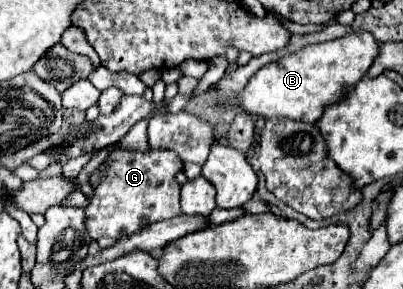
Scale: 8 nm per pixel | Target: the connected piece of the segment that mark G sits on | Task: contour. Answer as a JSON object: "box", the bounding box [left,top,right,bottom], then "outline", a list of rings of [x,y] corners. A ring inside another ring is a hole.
{"box":[86,149,182,239],"outline":[[[150,149],[150,153],[132,153],[132,151],[112,151],[112,165],[106,177],[100,177],[98,171],[90,175],[94,187],[94,197],[90,207],[86,207],[86,227],[94,239],[112,237],[120,239],[122,235],[136,233],[140,227],[152,221],[178,217],[180,211],[180,183],[176,183],[176,173],[182,171],[182,161],[174,151]]]}

